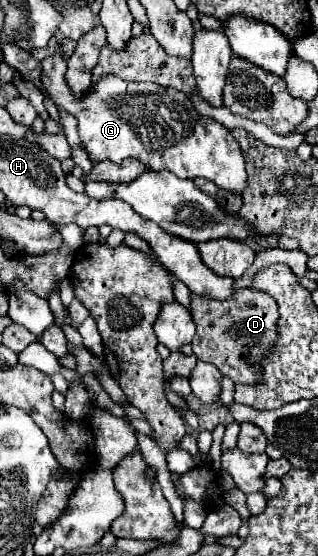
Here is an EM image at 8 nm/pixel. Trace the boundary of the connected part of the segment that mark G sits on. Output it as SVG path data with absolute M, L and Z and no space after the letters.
M61 44L53 56L41 60L41 70L41 86L49 98L57 108L77 118L79 138L93 164L101 160L121 162L135 158L147 168L165 168L179 178L205 178L227 192L241 194L247 188L247 172L239 144L223 124L197 114L183 92L151 82L127 82L107 74L91 82L87 94L75 98L65 80L67 58Z

